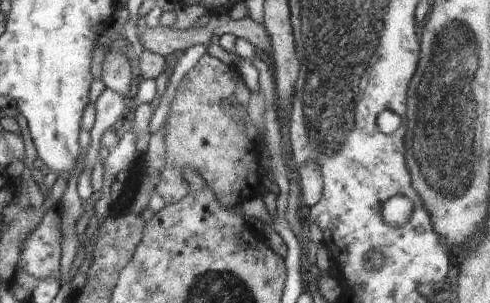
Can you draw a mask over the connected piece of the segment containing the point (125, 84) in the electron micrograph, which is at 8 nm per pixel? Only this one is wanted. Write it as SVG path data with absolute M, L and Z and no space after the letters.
M108 51L102 64L100 79L109 90L115 90L124 97L133 93L133 78L131 71L134 68L125 54L119 51Z

